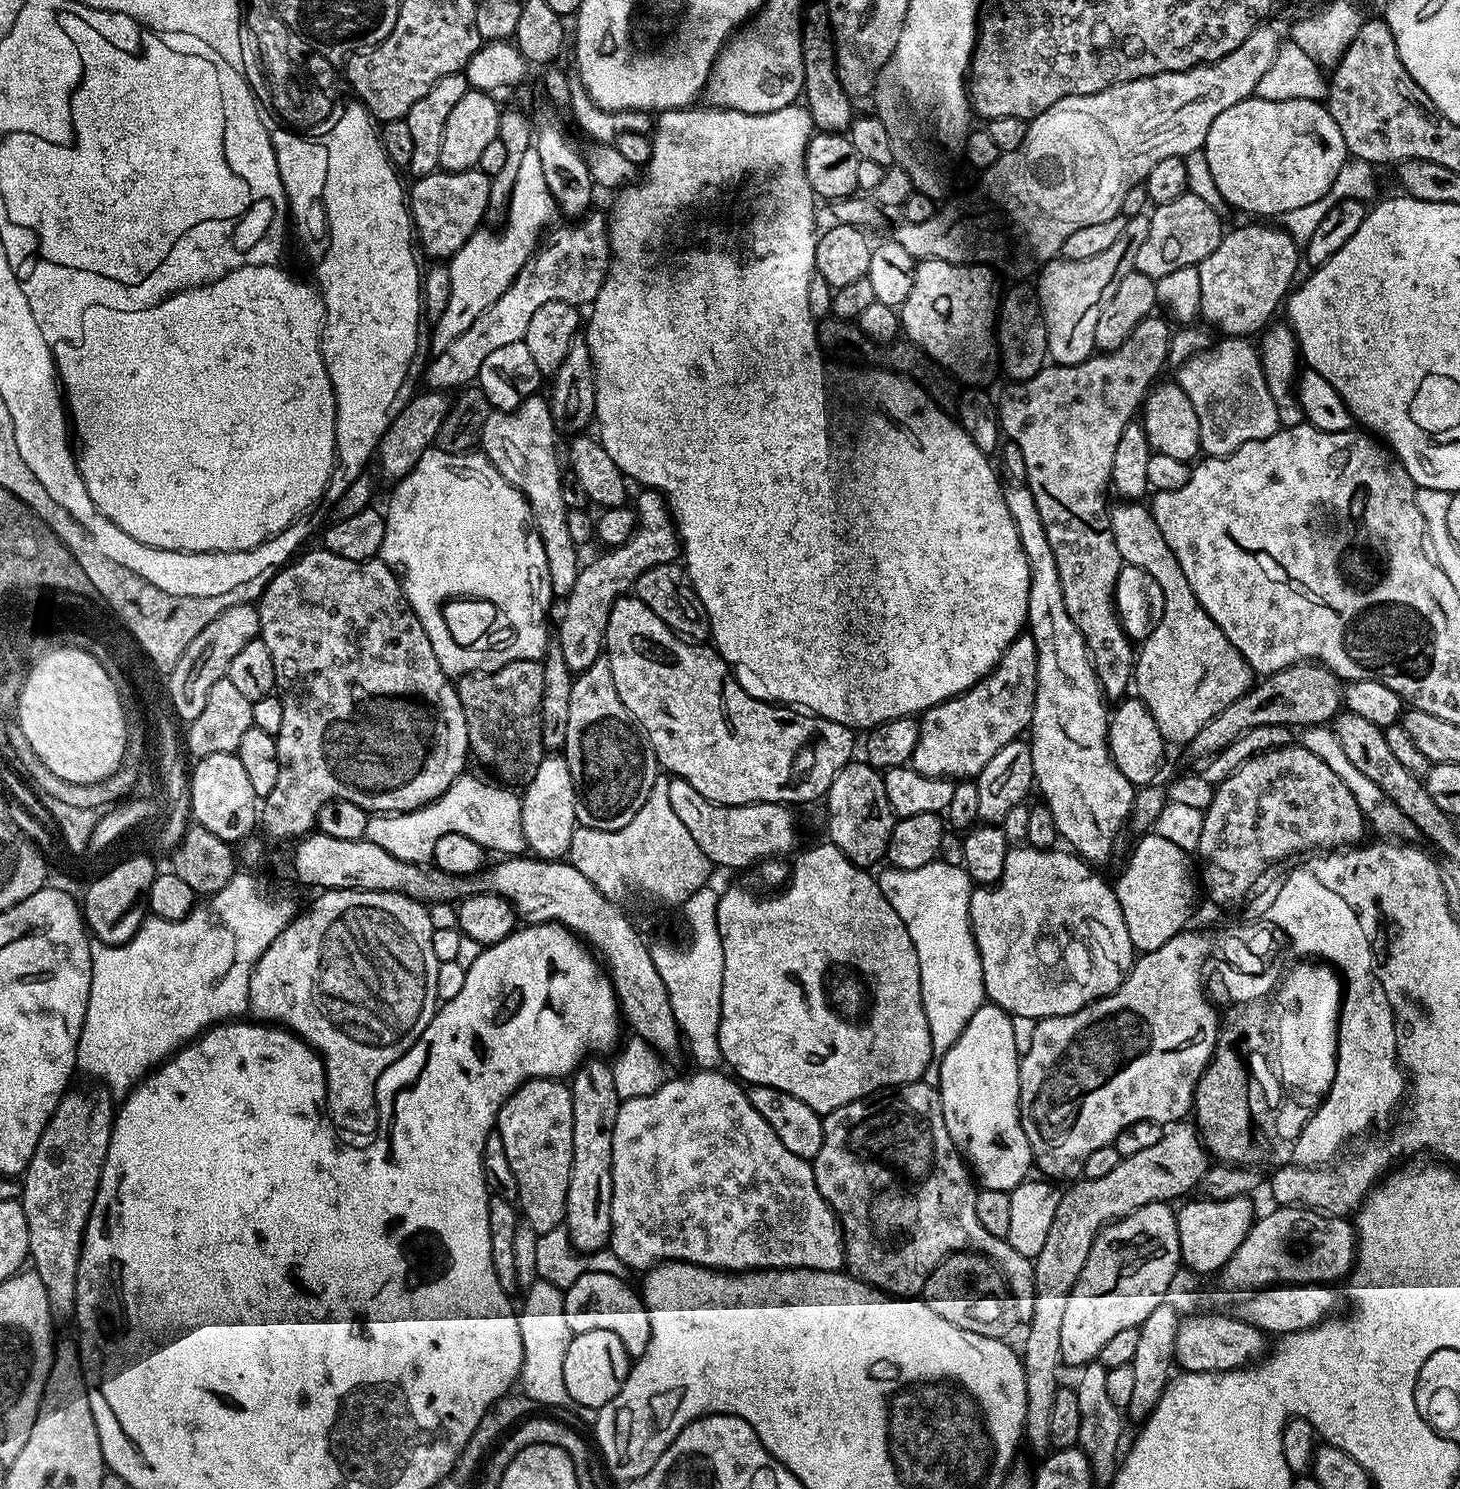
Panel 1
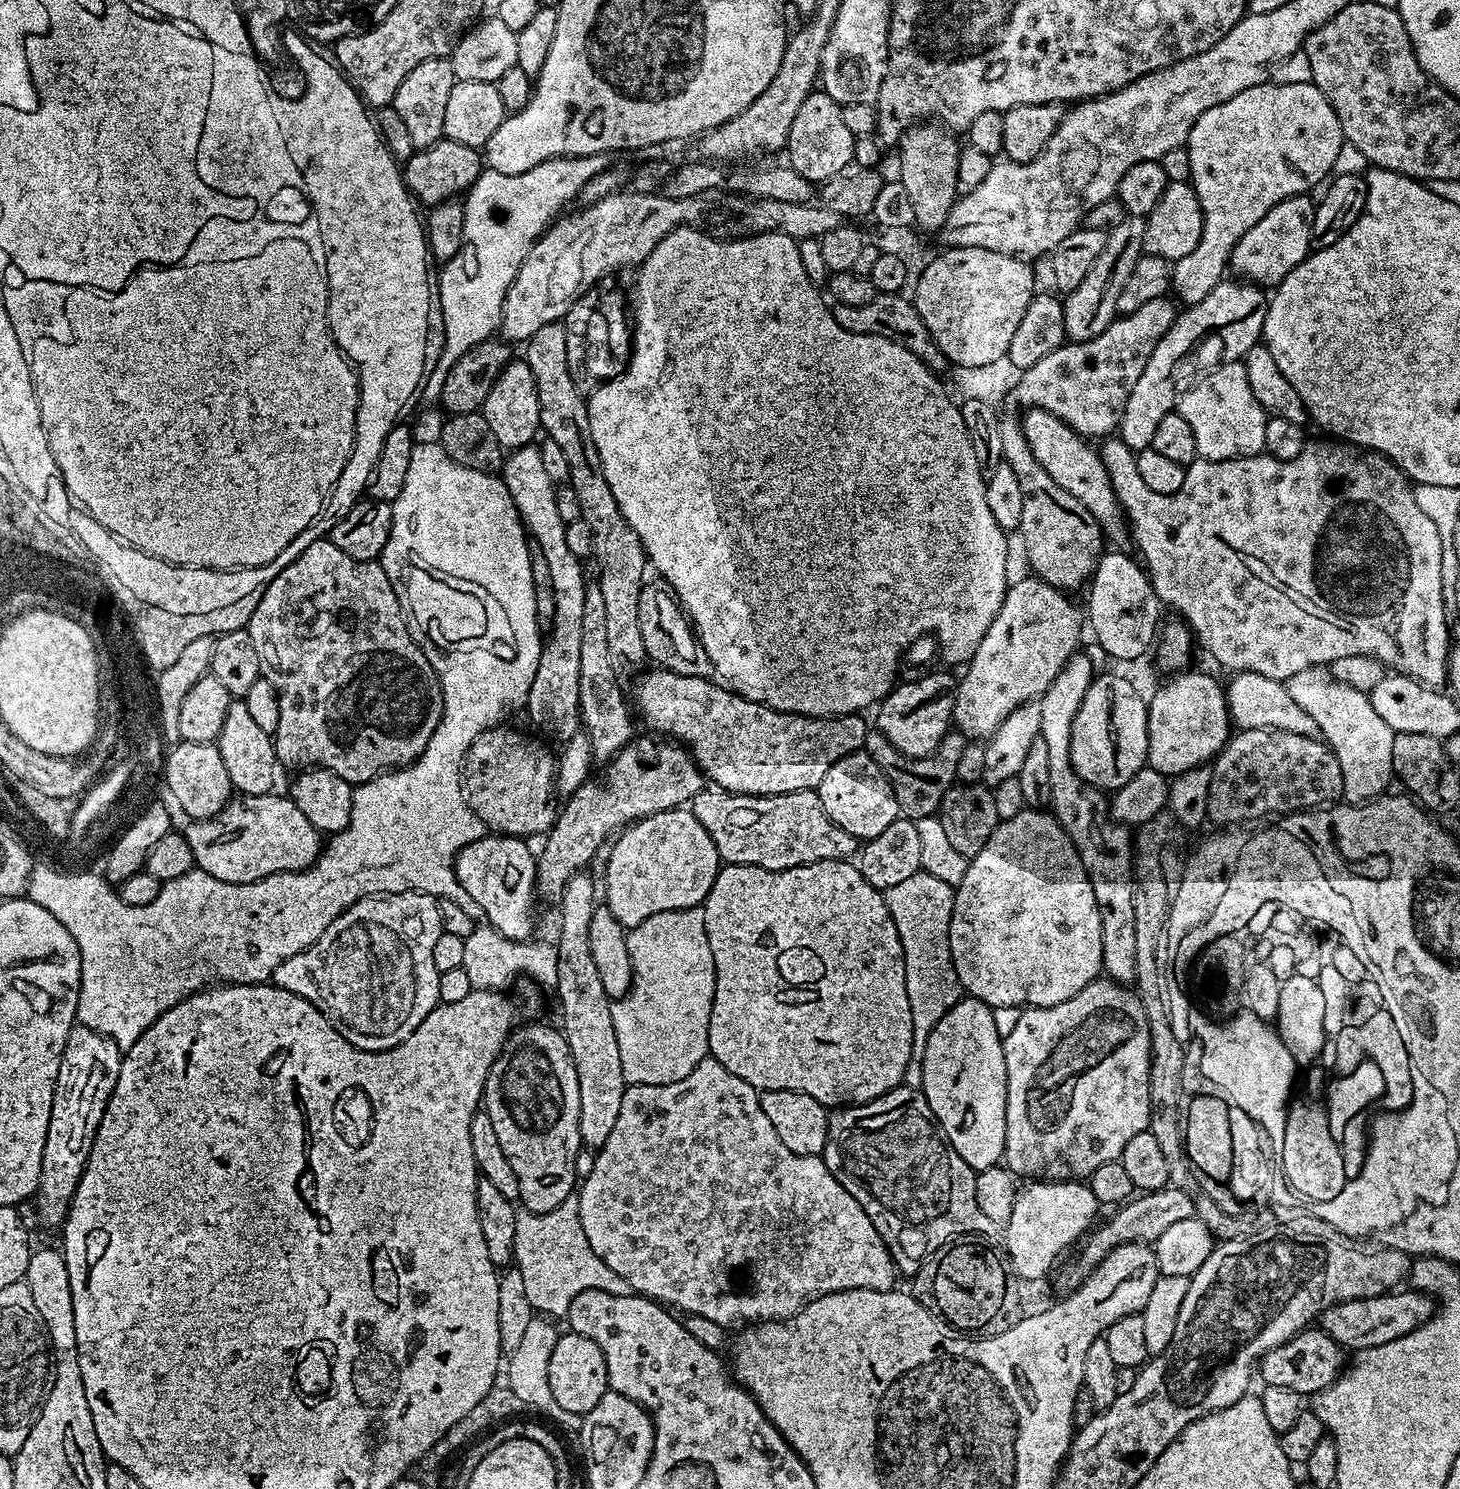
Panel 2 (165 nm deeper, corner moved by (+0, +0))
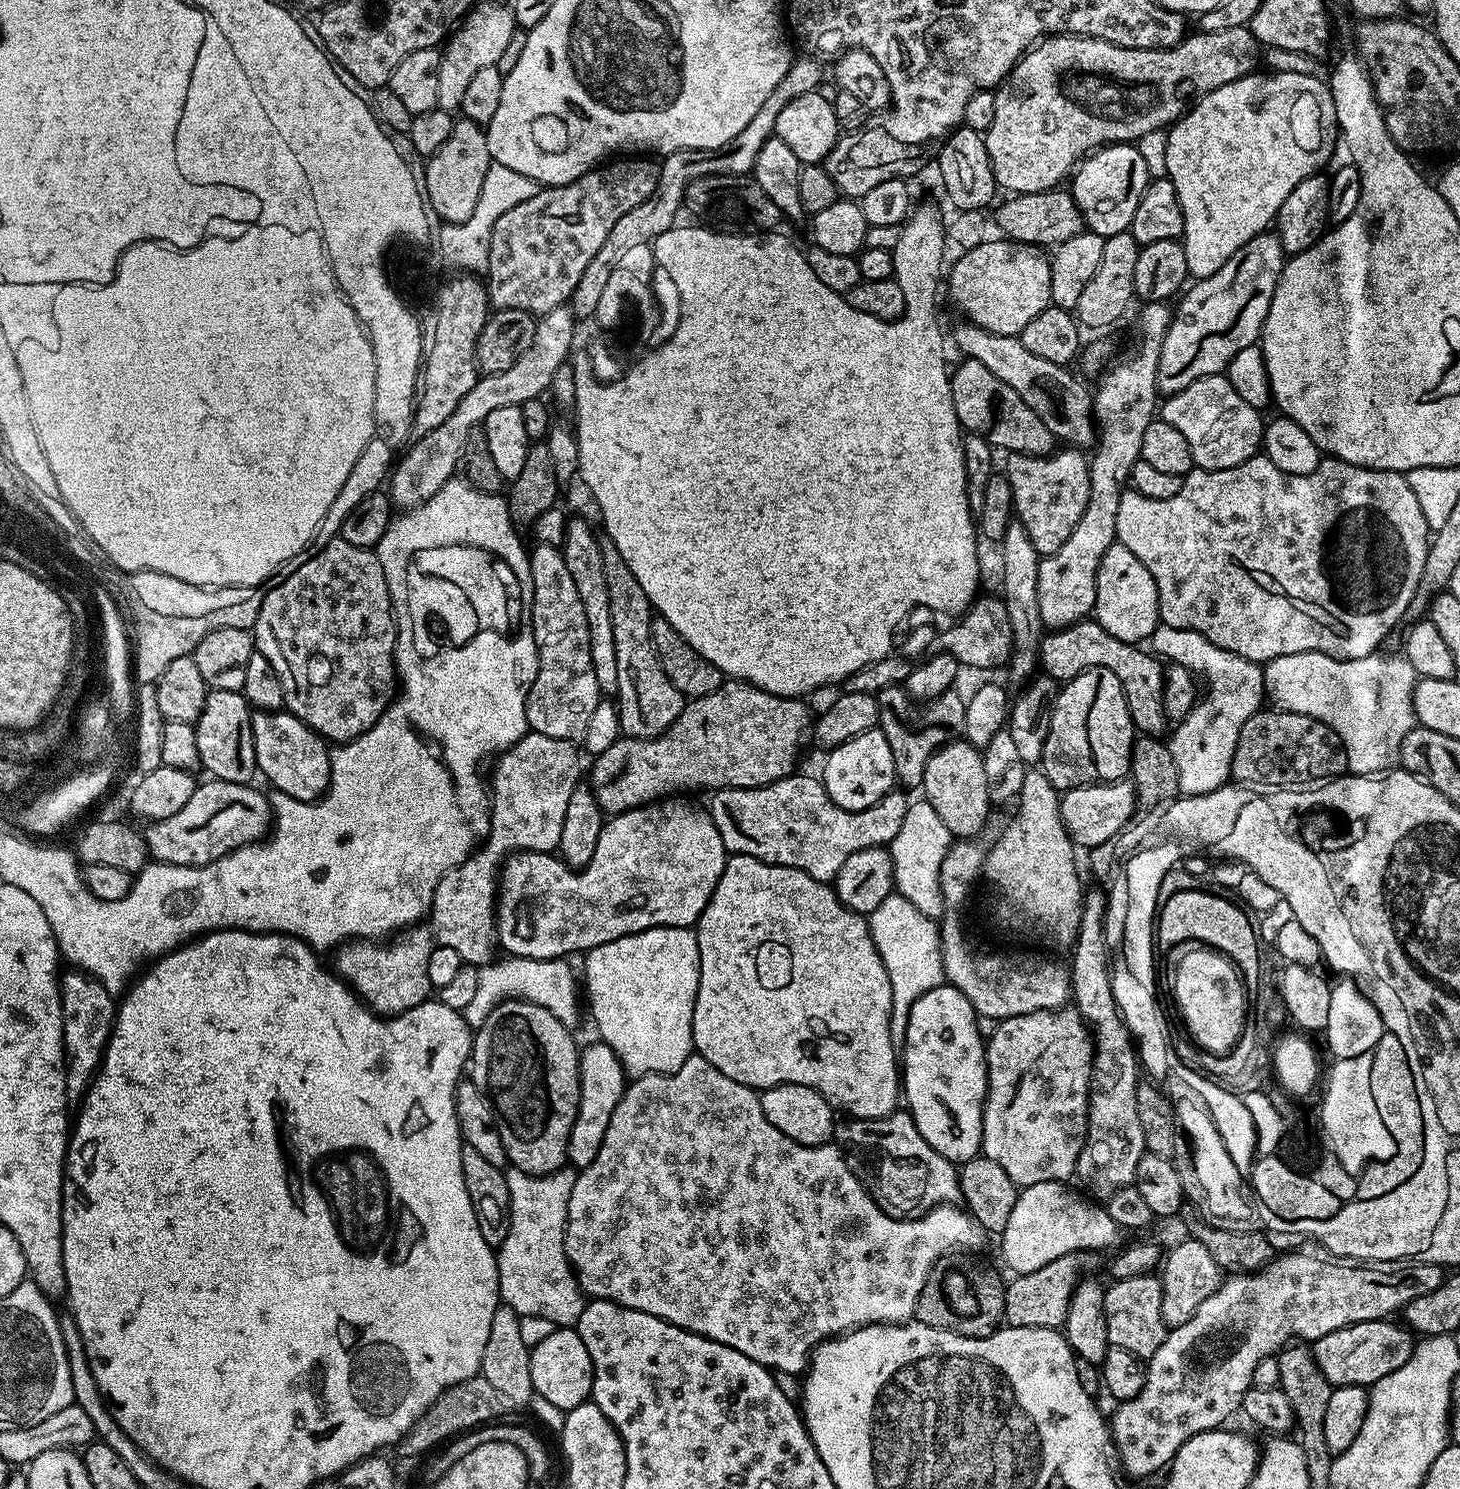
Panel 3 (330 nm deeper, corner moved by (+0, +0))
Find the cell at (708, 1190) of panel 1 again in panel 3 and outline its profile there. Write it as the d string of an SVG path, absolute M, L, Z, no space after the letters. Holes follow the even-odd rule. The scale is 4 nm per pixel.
M695 1054L686 1058L676 1073L637 1076L625 1087L618 1106L614 1106L614 1114L610 1114L610 1126L606 1126L606 1138L602 1138L598 1158L576 1173L574 1190L570 1190L568 1221L564 1231L568 1261L572 1263L576 1279L580 1282L580 1291L585 1297L609 1300L654 1314L654 1318L662 1318L688 1332L722 1342L772 1372L785 1371L797 1377L809 1367L812 1349L826 1340L842 1336L853 1328L865 1328L868 1324L903 1324L911 1321L916 1315L916 1303L922 1294L922 1286L936 1261L955 1253L955 1248L980 1248L984 1239L984 1228L960 1206L941 1204L938 1208L931 1208L924 1216L910 1220L899 1220L886 1214L865 1190L864 1183L852 1173L844 1160L844 1153L835 1143L802 1146L786 1138L782 1130L766 1122L760 1097L753 1089L742 1086L742 1082L734 1082L734 1078L726 1078L722 1070L714 1070L706 1058ZM720 1308L728 1308L728 1328L720 1328L724 1320Z

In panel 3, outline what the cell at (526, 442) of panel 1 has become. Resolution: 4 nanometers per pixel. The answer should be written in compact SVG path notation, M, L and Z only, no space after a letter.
M542 543L535 547L531 549L528 561L532 579L532 633L538 667L526 702L528 727L550 738L580 742L588 735L590 718L594 718L594 710L602 699L598 678L594 676L594 662L590 658L590 626L586 626L586 610L582 610L582 598L578 598L574 578L570 578L570 570L566 570L563 551Z

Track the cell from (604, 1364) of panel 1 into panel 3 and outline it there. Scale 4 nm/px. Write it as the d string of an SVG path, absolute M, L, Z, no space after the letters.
M557 1328L550 1338L531 1345L532 1357L530 1358L530 1378L532 1379L532 1390L535 1395L546 1398L550 1406L558 1406L567 1414L574 1406L582 1406L589 1403L592 1395L592 1383L594 1382L594 1366L590 1362L590 1350L582 1343L582 1338L575 1328Z

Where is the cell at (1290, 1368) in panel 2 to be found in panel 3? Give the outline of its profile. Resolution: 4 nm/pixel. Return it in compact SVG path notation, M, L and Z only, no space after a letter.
M1388 1318L1358 1322L1314 1341L1311 1345L1312 1357L1329 1384L1337 1388L1368 1388L1386 1378L1386 1374L1394 1374L1394 1370L1406 1366L1414 1347L1414 1336L1403 1323L1392 1322Z

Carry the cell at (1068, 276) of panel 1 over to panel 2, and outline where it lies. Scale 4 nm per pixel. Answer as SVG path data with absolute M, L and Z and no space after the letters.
M1143 216L1126 217L1119 226L1108 233L1106 246L1102 246L1102 254L1090 266L1090 274L1082 278L1082 282L1072 292L1063 297L1064 302L1064 334L1069 341L1098 338L1106 326L1116 319L1118 313L1118 294L1122 294L1122 286L1126 286L1126 278L1130 278L1130 270L1134 270L1134 262L1138 262L1144 251Z

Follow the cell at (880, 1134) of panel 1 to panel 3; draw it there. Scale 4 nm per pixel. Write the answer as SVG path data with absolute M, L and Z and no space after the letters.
M897 1110L877 1120L845 1119L845 1124L837 1123L834 1128L834 1143L844 1153L844 1160L850 1170L864 1183L864 1188L874 1198L874 1202L886 1214L899 1220L910 1220L924 1216L931 1208L941 1204L955 1205L960 1200L960 1173L957 1165L951 1160L942 1158L922 1134L918 1134L918 1126L911 1112Z

